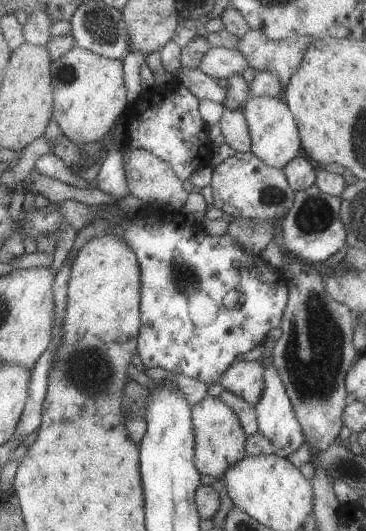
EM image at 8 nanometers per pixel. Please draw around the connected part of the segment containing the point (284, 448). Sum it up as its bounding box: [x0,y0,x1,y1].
[255,360,306,458]

